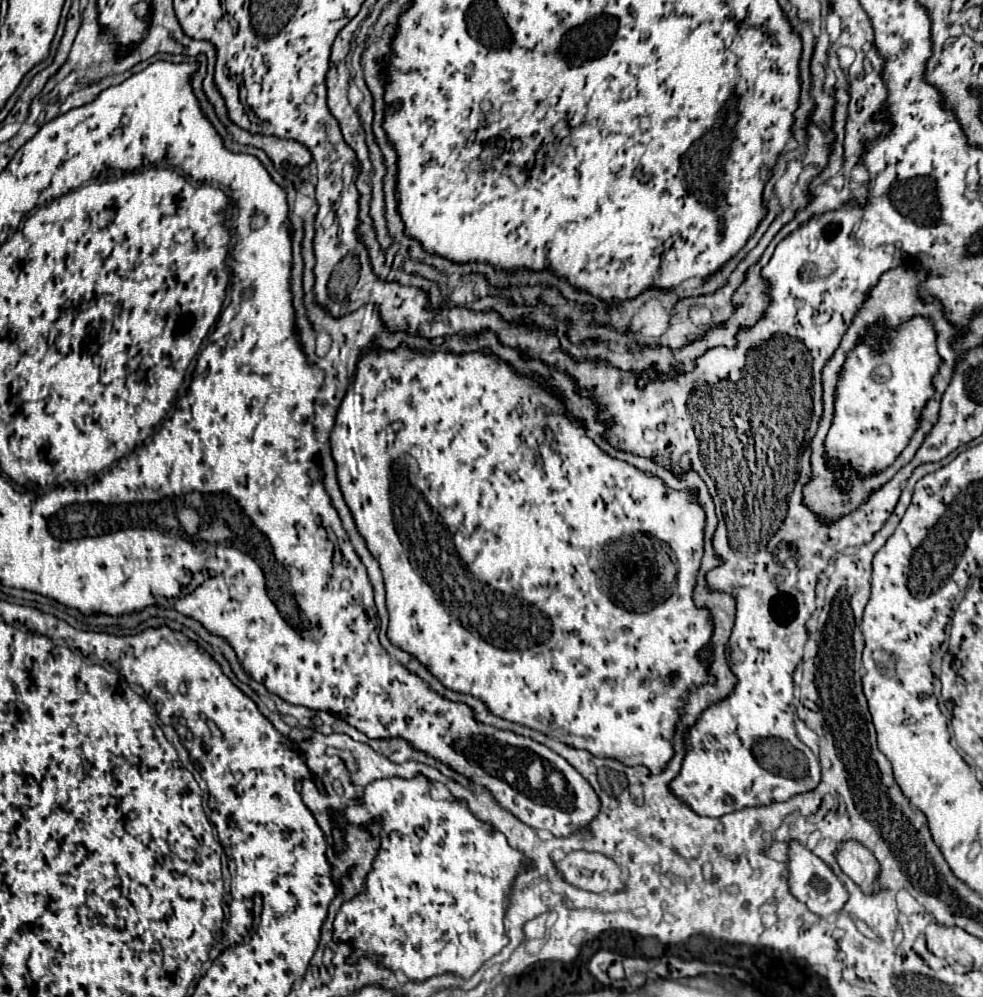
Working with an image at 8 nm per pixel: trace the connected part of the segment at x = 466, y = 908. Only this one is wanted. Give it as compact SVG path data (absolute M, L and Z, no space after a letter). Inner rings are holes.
M417 775L413 779L399 779L399 777L379 779L379 781L373 781L371 785L365 787L363 805L347 807L343 813L339 813L335 817L339 823L355 823L355 825L365 825L365 823L371 823L371 821L379 821L383 831L381 831L379 855L375 857L373 869L367 875L367 889L365 889L363 895L353 897L351 901L343 903L343 907L339 909L339 913L335 917L335 935L333 937L335 937L335 941L353 941L355 943L355 955L353 955L351 961L355 961L359 955L369 953L369 955L375 955L381 961L383 967L387 967L391 971L401 969L409 979L415 979L415 981L421 981L421 979L427 979L427 977L433 977L433 975L439 975L439 973L445 973L445 971L451 971L451 973L461 975L461 977L467 979L483 965L483 961L487 961L489 957L499 953L509 943L509 939L503 933L505 899L509 895L509 889L511 889L511 883L513 883L515 875L519 873L519 869L523 865L523 855L507 845L507 839L505 839L503 833L491 833L485 823L477 821L475 815L467 809L467 805L463 801L455 801L455 799L433 801L429 791L431 791L431 783L423 775Z

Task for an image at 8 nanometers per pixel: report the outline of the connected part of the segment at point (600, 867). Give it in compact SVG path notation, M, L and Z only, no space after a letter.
M571 851L561 859L553 859L561 877L585 891L617 893L623 889L621 871L615 861L589 851Z

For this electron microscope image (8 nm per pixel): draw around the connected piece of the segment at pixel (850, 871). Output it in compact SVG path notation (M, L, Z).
M845 841L835 851L835 857L843 873L849 875L865 893L873 891L873 881L877 879L879 863L869 849L865 849L857 841Z

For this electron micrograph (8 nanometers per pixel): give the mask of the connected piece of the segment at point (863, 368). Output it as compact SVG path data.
M915 317L907 323L903 323L897 331L883 331L883 335L889 341L885 345L881 345L879 355L871 355L869 347L863 347L863 345L855 347L849 353L849 357L845 361L843 379L837 385L835 419L833 419L833 425L825 439L827 455L835 457L841 463L853 465L861 475L871 475L875 471L883 471L885 467L889 467L895 461L895 457L909 443L909 437L917 429L921 409L925 407L927 399L933 397L931 379L937 373L937 367L941 365L941 357L937 355L937 349L935 349L935 331L927 319Z

